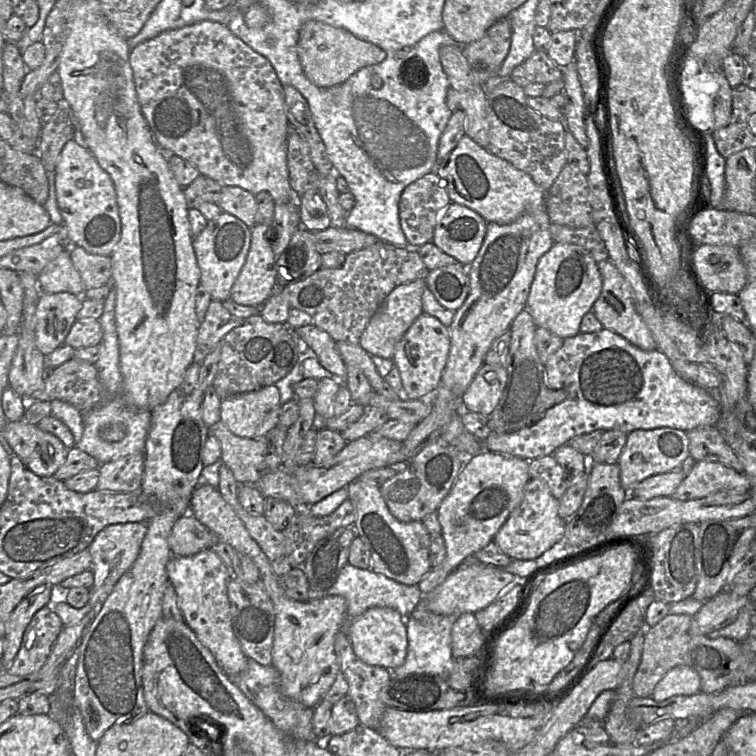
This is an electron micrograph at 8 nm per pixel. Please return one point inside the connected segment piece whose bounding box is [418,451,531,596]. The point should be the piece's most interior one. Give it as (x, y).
(490, 486)

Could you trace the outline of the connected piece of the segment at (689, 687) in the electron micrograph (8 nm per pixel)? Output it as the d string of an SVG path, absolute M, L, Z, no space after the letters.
M675 666L656 684L651 697L662 702L673 696L690 696L700 691L698 673L687 666Z

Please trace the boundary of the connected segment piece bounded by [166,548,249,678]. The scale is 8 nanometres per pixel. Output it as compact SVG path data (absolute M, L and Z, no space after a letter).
M204 549L191 556L172 556L166 567L169 583L177 594L177 603L183 620L193 630L199 641L213 654L222 670L234 678L242 673L248 657L236 639L231 619L227 585L231 570L211 549Z

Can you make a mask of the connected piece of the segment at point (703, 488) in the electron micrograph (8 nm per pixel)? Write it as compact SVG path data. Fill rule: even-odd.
M701 460L694 464L670 497L691 500L703 498L718 491L744 495L750 489L751 483L744 473L719 462Z

